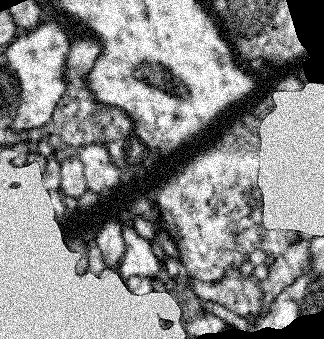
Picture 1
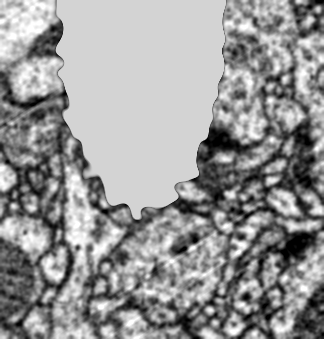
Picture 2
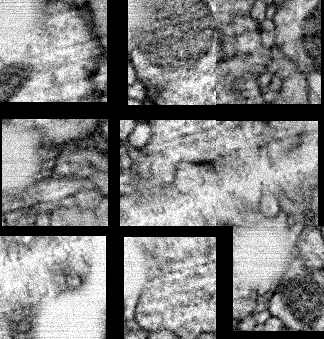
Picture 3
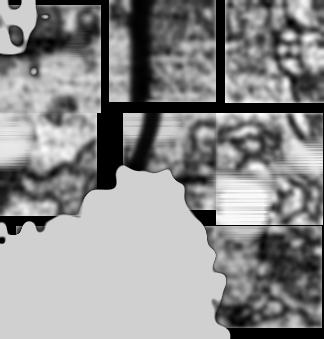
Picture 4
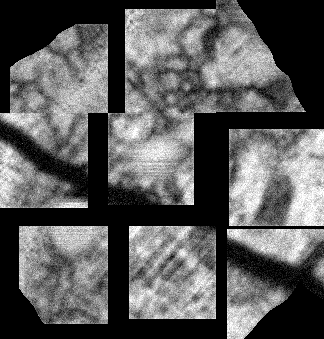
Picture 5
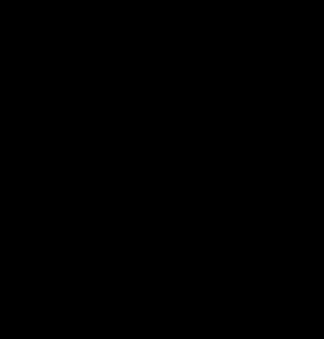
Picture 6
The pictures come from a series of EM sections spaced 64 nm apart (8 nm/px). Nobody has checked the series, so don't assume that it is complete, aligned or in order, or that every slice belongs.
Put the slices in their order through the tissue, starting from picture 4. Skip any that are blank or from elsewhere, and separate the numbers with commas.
4, 3, 1, 5, 2

